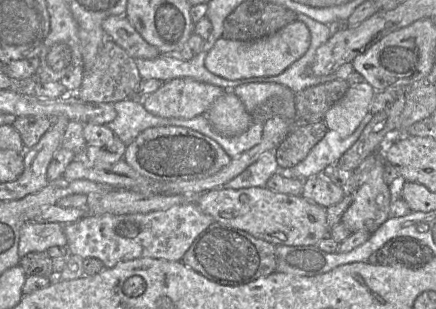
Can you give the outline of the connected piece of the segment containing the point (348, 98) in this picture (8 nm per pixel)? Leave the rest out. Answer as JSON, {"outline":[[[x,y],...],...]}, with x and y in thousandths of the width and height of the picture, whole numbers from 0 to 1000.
{"outline":[[[837,259],[803,278],[789,311],[748,366],[741,395],[784,447],[803,440],[849,359],[862,291]]]}

